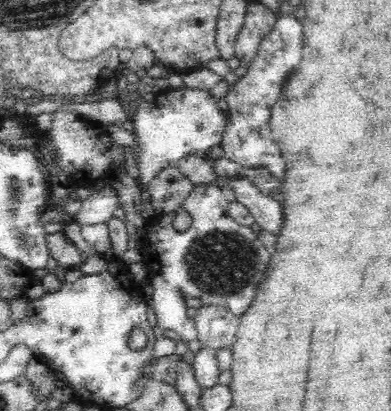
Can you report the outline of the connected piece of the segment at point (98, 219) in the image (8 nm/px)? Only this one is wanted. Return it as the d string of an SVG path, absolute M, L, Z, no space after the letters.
M106 184L100 190L93 192L86 200L83 200L79 211L73 219L82 224L100 224L110 220L114 216L114 209L119 205L116 190Z

